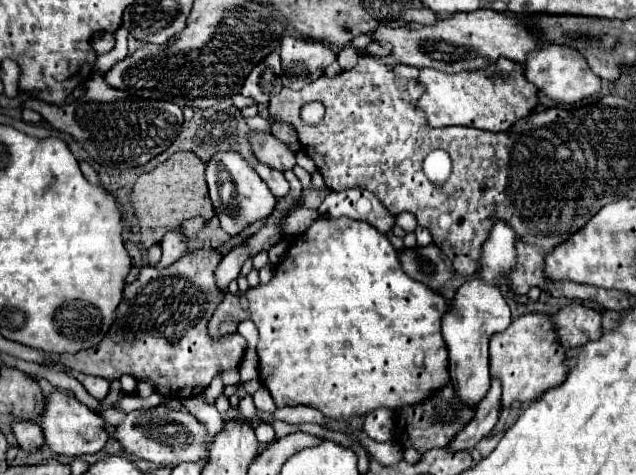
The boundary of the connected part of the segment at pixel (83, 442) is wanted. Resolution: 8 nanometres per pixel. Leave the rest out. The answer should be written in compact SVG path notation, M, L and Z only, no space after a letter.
M54 391L48 395L44 411L40 413L40 427L42 427L48 447L54 453L70 455L70 457L98 453L106 445L106 439L108 439L102 417L94 413L92 409L88 409L84 403L80 403L74 395L60 393L60 391Z

